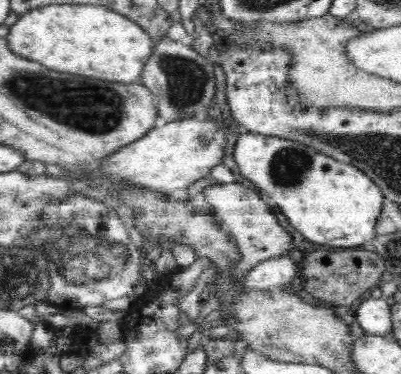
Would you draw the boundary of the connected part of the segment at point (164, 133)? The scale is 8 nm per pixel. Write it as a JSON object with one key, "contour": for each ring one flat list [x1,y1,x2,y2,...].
{"contour":[[195,116,184,117,180,122,168,122,162,127,152,127,146,135,135,143,129,144,128,148,120,148,119,151,107,156,102,168,104,173,112,181,128,180,128,184,140,184,140,188,156,188,156,192,164,195,172,195,174,192,181,193,198,181,206,178,212,170,212,166,220,165,224,156,224,142,226,142,226,124,214,122,214,119,204,119]]}

